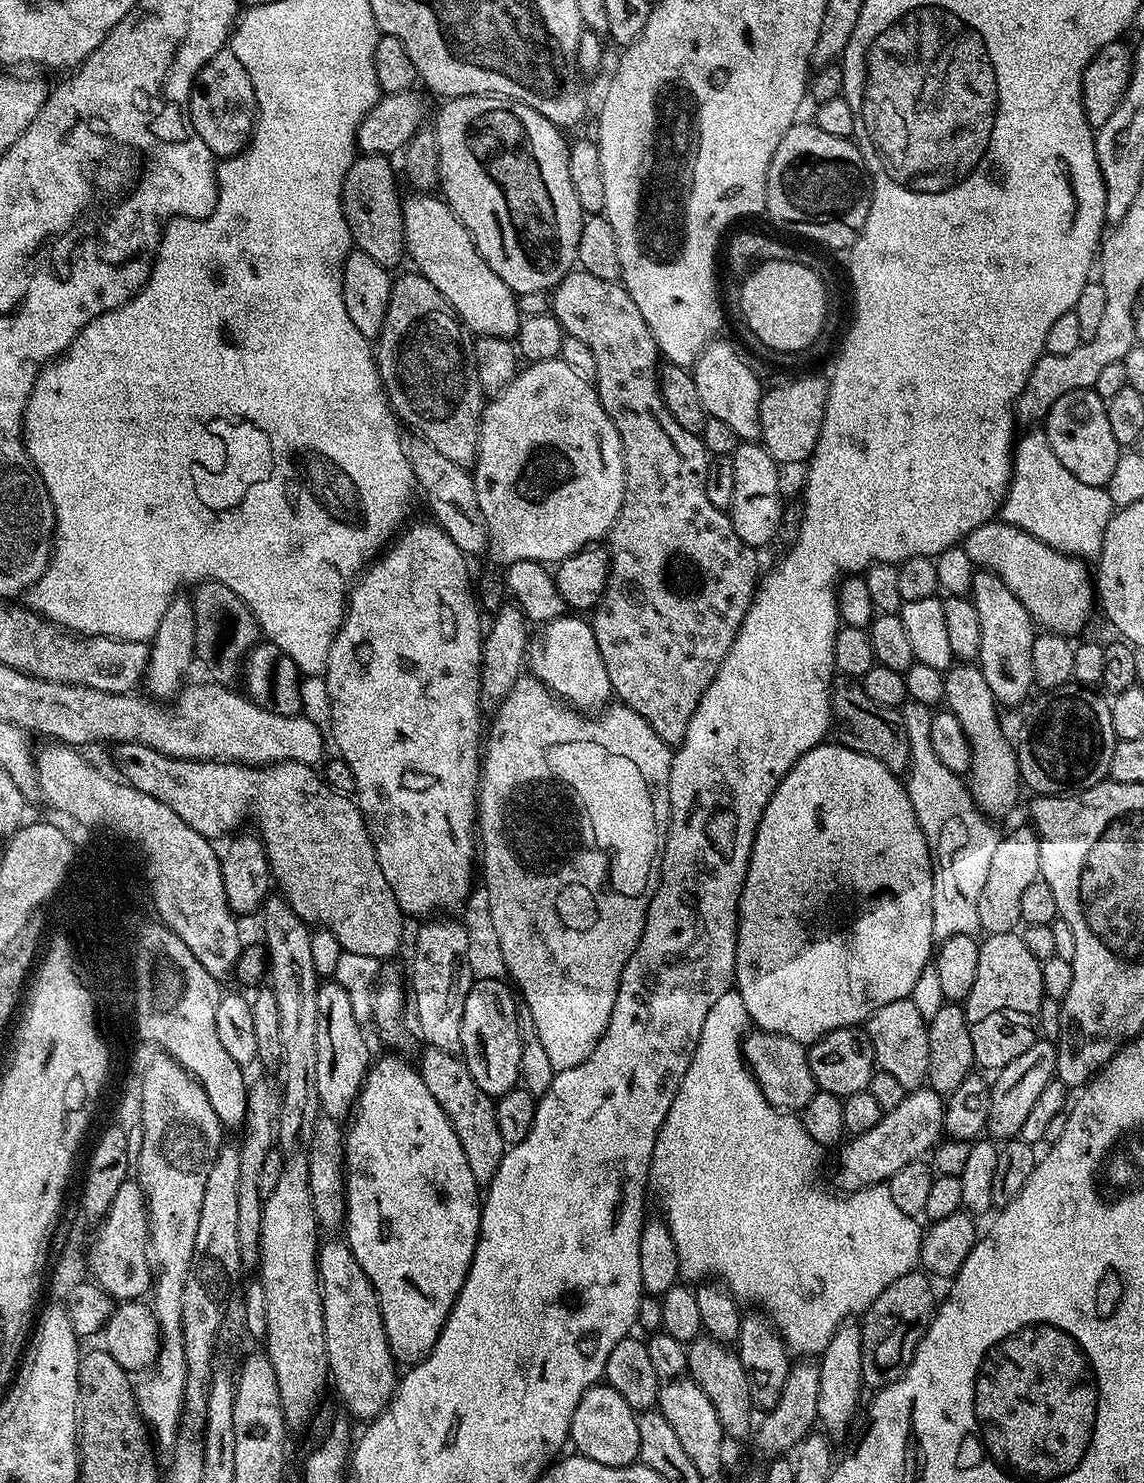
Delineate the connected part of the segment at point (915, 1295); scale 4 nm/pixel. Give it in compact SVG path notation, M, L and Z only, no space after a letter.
M913 1270L902 1274L863 1313L860 1333L862 1334L862 1374L864 1384L879 1390L885 1384L899 1380L910 1366L920 1340L927 1332L938 1307L938 1296L932 1293L933 1281L923 1271Z

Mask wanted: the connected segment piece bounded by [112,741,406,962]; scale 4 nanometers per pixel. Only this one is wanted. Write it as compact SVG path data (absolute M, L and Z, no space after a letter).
M119 741L113 745L112 758L119 770L118 773L131 788L136 788L142 794L152 796L158 802L170 806L178 818L182 818L184 824L188 824L198 834L209 838L224 836L227 832L235 833L240 823L252 815L260 823L258 835L264 845L264 854L268 858L270 876L273 881L280 883L279 891L282 893L289 906L302 918L304 923L309 926L319 926L323 931L334 934L338 938L341 949L350 954L362 954L369 958L374 958L379 962L384 962L387 956L392 956L400 948L400 943L404 940L404 923L406 917L398 906L398 898L394 898L394 890L390 890L390 882L386 882L386 874L382 874L382 866L378 866L376 857L376 845L373 844L368 828L364 824L364 815L361 814L359 807L352 796L343 796L336 792L324 780L323 775L313 765L299 764L298 762L282 762L281 764L266 764L263 766L253 766L251 764L237 764L235 762L225 762L223 760L176 760L172 756L162 754L145 744L130 744L127 741Z

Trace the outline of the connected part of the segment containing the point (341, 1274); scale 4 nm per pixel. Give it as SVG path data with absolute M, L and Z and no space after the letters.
M343 1239L328 1240L325 1244L323 1241L319 1245L316 1253L316 1269L320 1275L320 1294L324 1307L328 1371L334 1381L334 1388L336 1384L337 1394L344 1399L345 1406L358 1419L371 1422L382 1409L388 1407L388 1403L392 1401L392 1396L396 1393L398 1383L398 1365L392 1356L390 1342L386 1338L378 1294Z

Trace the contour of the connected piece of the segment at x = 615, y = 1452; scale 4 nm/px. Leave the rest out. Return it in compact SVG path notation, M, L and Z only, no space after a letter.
M606 1382L593 1384L582 1394L578 1402L578 1410L574 1410L574 1418L570 1422L570 1444L579 1455L590 1458L594 1462L602 1462L602 1466L630 1466L640 1459L638 1450L637 1413L628 1405L626 1398L618 1394Z

